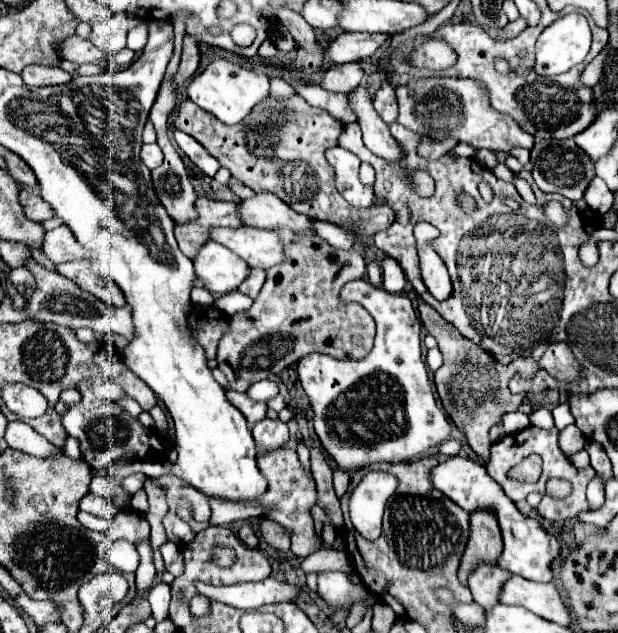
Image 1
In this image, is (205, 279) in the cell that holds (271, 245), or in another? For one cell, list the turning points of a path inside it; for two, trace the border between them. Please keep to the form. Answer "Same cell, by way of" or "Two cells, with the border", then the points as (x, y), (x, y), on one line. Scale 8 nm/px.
Two cells, with the border (211, 240), (228, 247), (230, 251), (233, 251), (244, 259), (246, 263), (249, 263), (251, 268)

